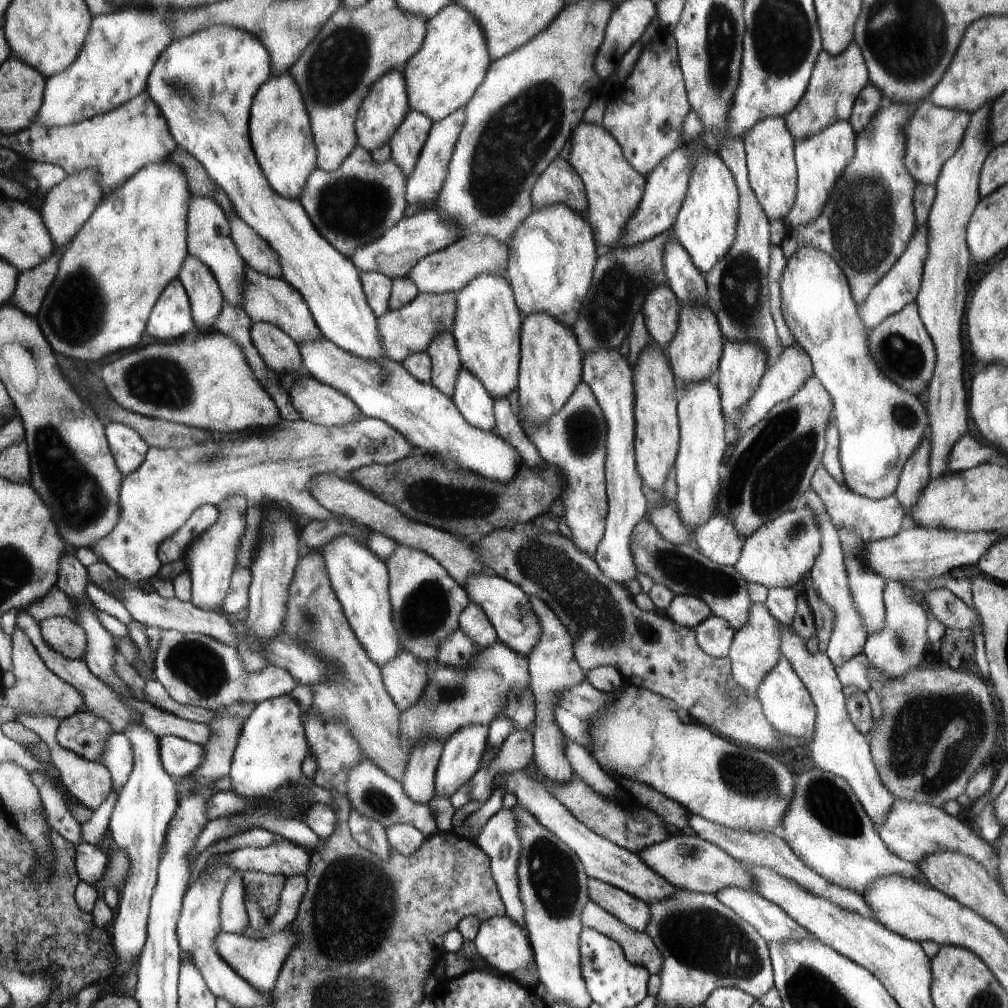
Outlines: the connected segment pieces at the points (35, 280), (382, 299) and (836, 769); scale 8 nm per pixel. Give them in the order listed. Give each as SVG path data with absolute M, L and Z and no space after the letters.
M62 249L44 261L38 268L21 273L12 304L36 318L44 306L54 281L58 278L64 252Z
M372 271L360 272L363 290L367 295L367 302L376 316L386 315L390 312L391 290L393 279L388 275Z
M791 628L781 633L781 654L782 657L789 658L792 662L793 669L803 679L818 710L818 720L815 722L815 732L809 746L812 766L845 778L852 786L864 810L877 826L886 816L887 810L892 808L895 798L880 780L868 738L851 721L846 706L847 698L843 693L844 686L838 678L835 666L827 653L821 653L819 650L816 653L810 653L806 641L794 633Z

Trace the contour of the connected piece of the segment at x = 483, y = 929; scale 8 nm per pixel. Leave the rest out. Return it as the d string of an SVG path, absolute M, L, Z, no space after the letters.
M507 914L482 921L473 943L478 956L502 974L521 973L524 969L532 971L531 966L536 967L533 960L534 950L528 940L528 935L524 928L519 923L515 923Z

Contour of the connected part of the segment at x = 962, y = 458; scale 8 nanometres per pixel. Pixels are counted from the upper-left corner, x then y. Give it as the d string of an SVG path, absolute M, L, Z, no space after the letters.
M965 434L951 450L947 472L962 472L979 464L988 463L992 457L994 456L990 445L982 445L972 436Z

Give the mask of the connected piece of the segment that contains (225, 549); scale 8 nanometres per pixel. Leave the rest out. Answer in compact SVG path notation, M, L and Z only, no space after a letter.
M234 497L227 501L222 506L219 521L209 531L201 535L196 542L192 542L190 554L188 551L184 553L184 560L191 564L192 602L201 609L214 611L220 608L223 610L223 606L231 594L239 548L243 534L247 529L247 510L247 498Z

